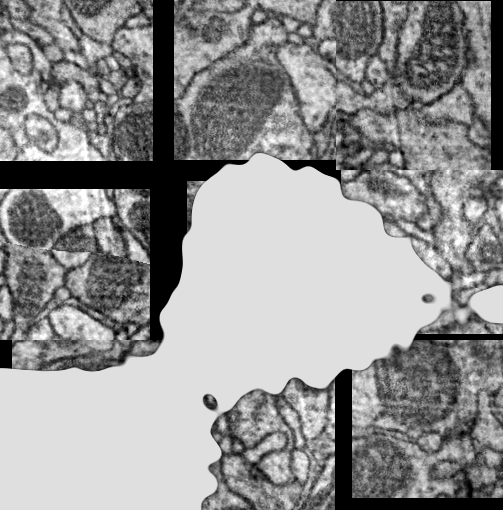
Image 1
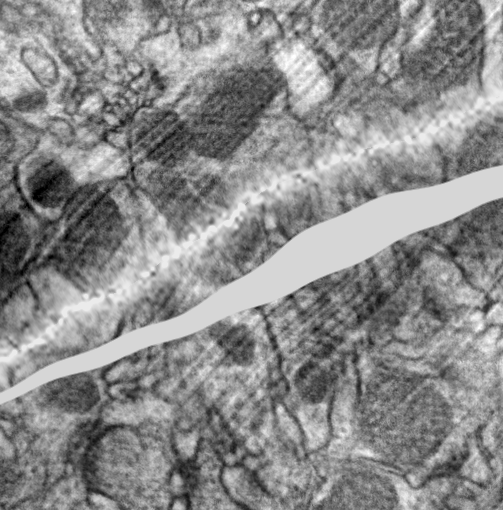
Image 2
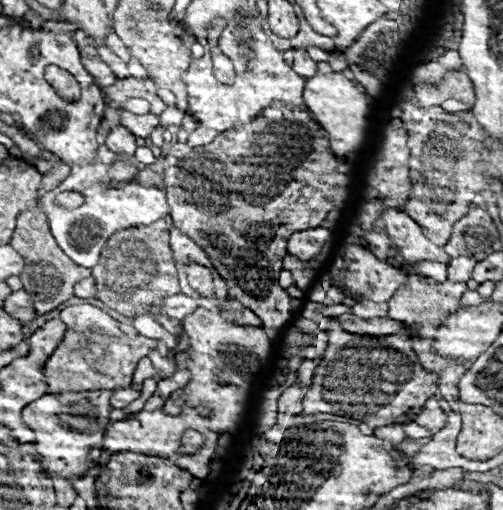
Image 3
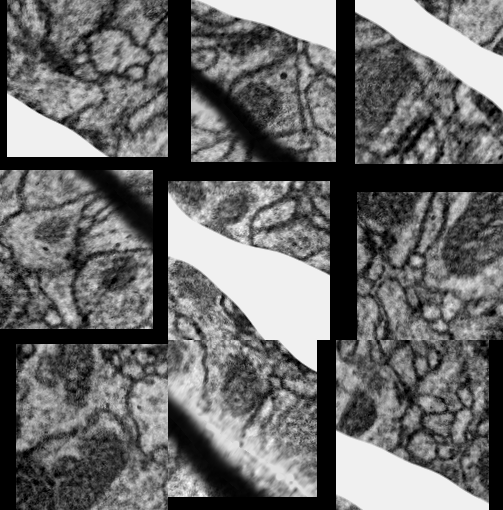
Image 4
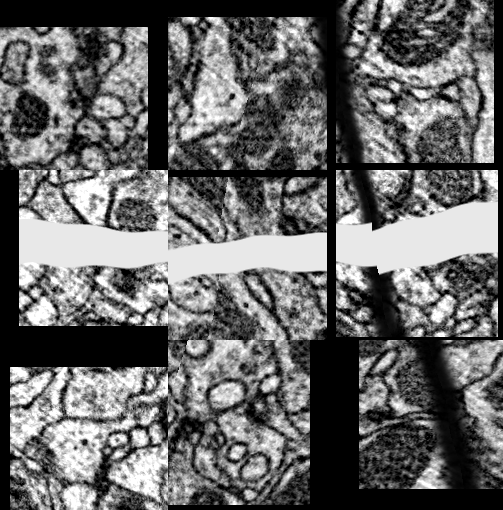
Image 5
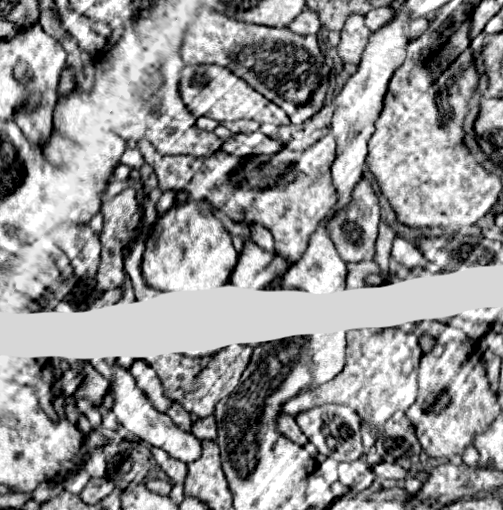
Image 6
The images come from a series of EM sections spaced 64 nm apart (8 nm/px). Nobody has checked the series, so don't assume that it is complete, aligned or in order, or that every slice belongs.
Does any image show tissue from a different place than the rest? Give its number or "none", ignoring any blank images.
6

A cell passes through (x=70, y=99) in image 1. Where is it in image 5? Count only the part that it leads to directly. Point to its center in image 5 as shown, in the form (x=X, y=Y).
(x=93, y=157)

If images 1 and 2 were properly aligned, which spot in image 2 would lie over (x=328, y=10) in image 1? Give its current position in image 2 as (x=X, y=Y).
(x=322, y=8)

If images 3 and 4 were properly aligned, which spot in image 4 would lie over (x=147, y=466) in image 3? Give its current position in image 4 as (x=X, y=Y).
(x=127, y=260)

